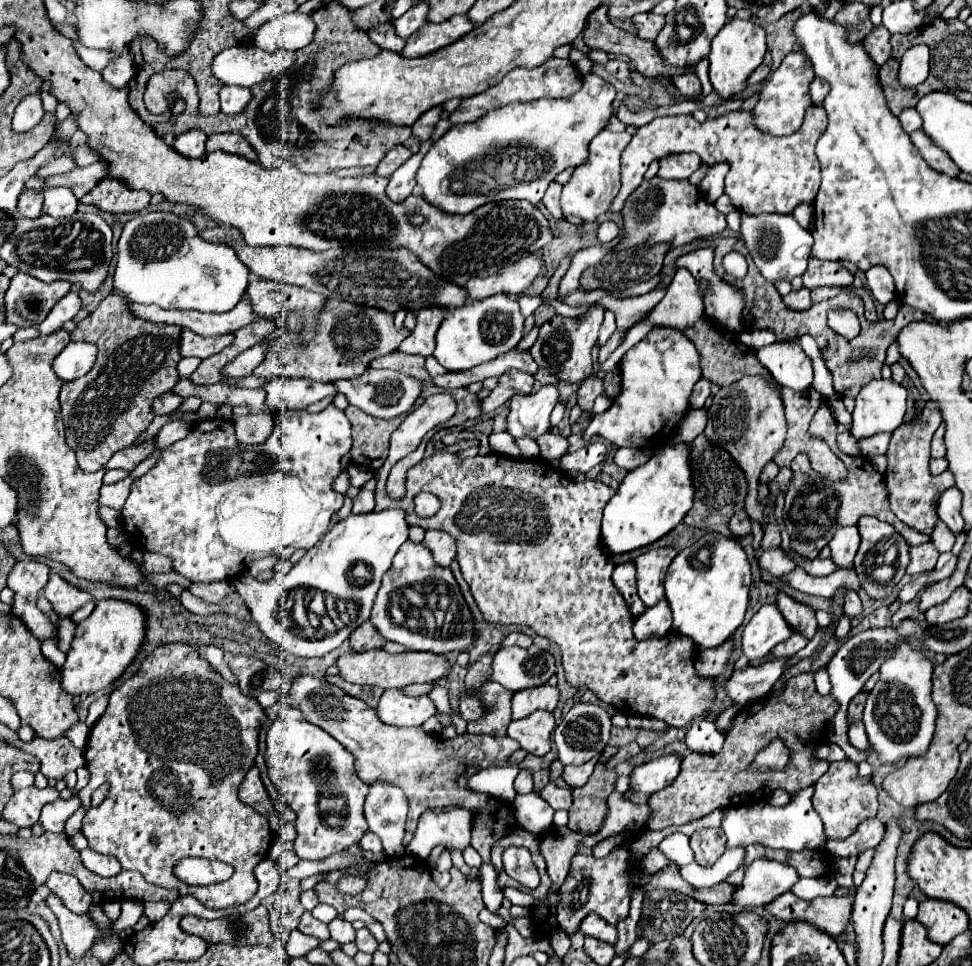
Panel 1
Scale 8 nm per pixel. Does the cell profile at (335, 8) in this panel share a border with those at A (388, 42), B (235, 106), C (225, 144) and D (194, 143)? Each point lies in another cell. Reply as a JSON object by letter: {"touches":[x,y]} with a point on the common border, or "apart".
{"A":{"touches":[372,42]},"B":{"touches":[243,111]},"C":{"touches":[241,136]},"D":{"touches":[192,128]}}

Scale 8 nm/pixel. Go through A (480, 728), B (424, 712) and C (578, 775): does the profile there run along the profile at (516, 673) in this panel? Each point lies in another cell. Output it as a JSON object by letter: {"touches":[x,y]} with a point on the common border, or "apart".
{"A":{"touches":[502,686]},"B":"apart","C":"apart"}

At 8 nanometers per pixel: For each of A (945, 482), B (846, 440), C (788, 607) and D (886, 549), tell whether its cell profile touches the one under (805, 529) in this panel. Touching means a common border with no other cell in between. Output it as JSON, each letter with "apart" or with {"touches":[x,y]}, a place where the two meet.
{"A":{"touches":[896,514]},"B":{"touches":[848,454]},"C":"apart","D":{"touches":[889,524]}}

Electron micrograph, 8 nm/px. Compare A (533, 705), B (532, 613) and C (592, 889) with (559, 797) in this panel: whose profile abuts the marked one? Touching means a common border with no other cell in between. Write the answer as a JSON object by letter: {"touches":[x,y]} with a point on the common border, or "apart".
{"A":"apart","B":"apart","C":"apart"}

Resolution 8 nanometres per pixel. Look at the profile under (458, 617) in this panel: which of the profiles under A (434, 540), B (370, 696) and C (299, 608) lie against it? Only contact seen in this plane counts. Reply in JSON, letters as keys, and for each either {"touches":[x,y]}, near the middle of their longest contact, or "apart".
{"A":{"touches":[432,556]},"B":"apart","C":{"touches":[382,576]}}

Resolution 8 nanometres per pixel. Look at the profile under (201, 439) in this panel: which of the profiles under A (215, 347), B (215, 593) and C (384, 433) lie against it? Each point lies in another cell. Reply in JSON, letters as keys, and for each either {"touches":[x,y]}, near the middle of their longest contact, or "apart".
{"A":"apart","B":{"touches":[211,581]},"C":{"touches":[350,430]}}

